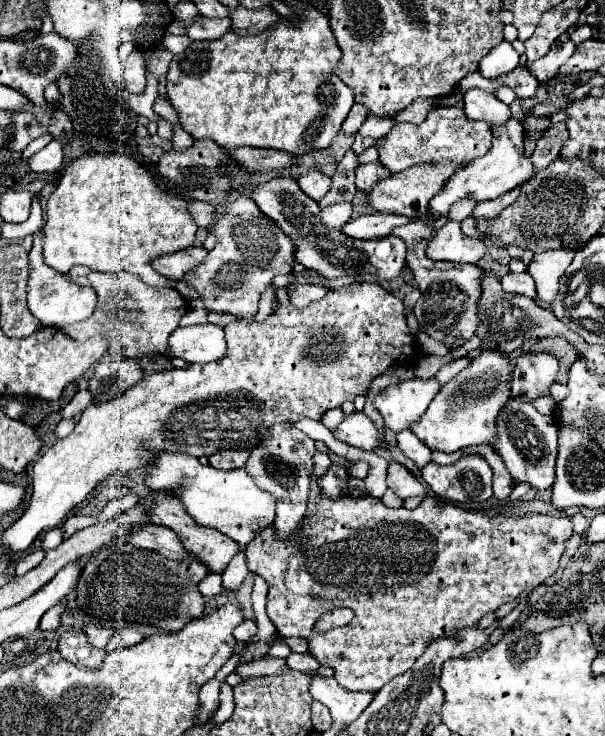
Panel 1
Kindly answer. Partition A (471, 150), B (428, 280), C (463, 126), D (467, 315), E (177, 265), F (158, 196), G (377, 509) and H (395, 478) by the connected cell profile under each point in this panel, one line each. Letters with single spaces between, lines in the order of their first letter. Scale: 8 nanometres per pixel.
A C
B D
E
F
G
H

